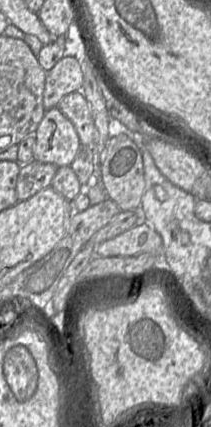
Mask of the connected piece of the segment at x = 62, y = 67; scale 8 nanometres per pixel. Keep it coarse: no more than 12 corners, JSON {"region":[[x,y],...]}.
{"region":[[63,57],[46,74],[45,110],[81,89],[74,57]]}

